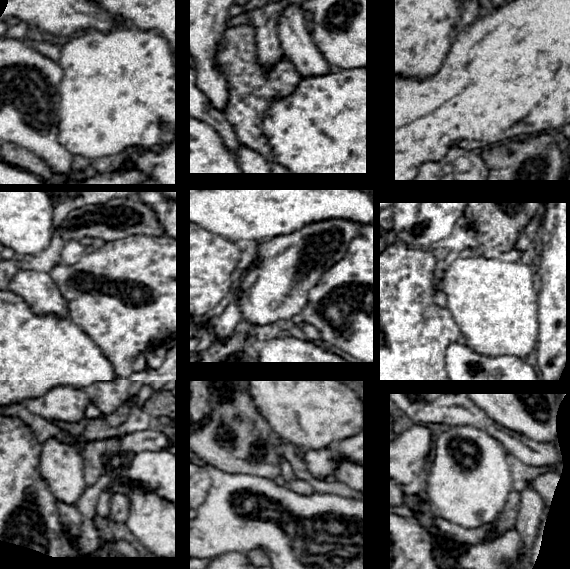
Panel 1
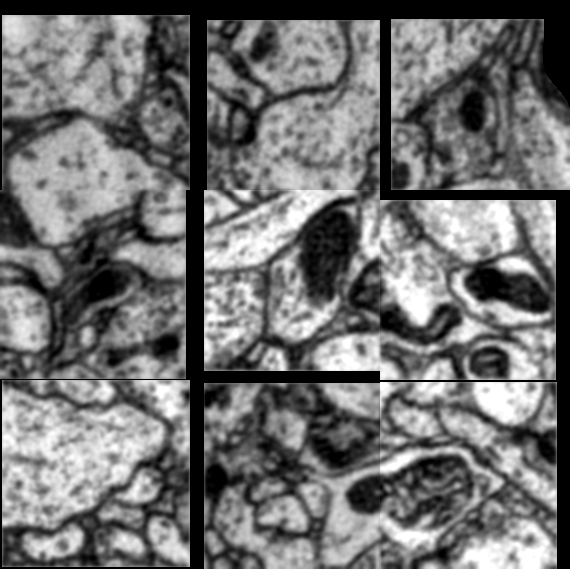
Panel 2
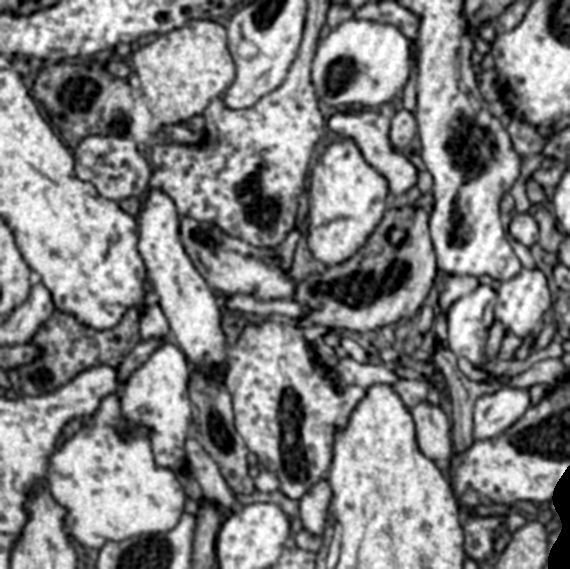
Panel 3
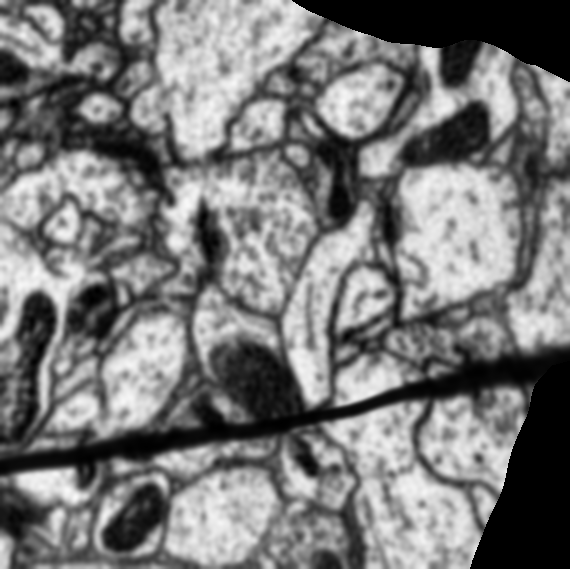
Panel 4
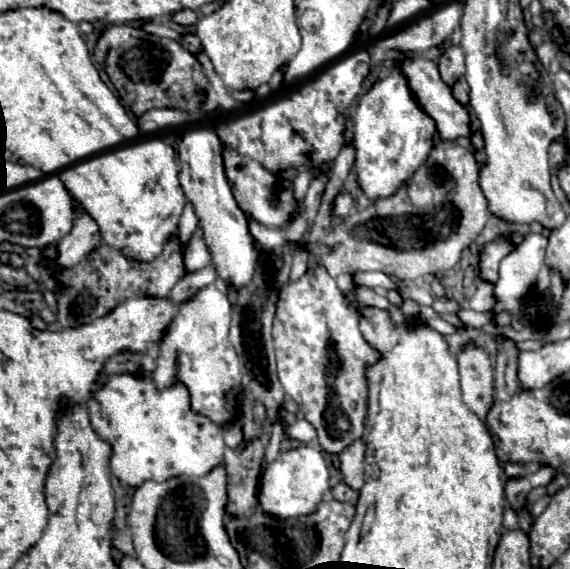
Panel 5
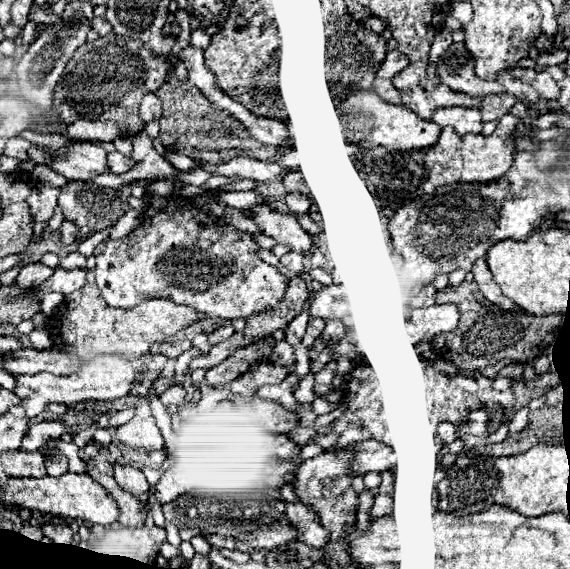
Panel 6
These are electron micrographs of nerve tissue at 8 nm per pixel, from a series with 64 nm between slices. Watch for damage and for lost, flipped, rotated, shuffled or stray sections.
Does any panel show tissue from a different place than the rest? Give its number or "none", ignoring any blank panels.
6

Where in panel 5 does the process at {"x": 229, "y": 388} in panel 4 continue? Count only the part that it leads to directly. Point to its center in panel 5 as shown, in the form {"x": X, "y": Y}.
{"x": 251, "y": 186}

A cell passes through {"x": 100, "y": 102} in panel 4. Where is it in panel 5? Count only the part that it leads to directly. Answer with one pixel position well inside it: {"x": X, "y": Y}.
{"x": 537, "y": 369}

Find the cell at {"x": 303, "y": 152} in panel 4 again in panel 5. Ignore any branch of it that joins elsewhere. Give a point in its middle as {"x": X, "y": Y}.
{"x": 303, "y": 430}

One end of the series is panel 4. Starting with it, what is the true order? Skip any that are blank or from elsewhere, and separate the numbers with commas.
4, 2, 1, 3, 5

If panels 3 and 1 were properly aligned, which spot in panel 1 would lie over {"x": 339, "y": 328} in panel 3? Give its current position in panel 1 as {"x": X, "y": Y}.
{"x": 202, "y": 344}

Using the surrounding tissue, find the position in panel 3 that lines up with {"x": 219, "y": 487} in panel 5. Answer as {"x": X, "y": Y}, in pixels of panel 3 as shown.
{"x": 181, "y": 544}

